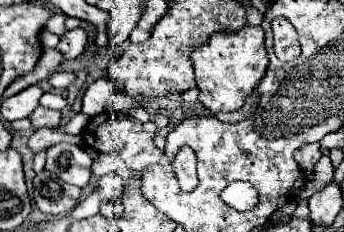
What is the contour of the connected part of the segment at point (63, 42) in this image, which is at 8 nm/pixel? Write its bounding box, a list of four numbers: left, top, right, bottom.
[56,28,88,60]

